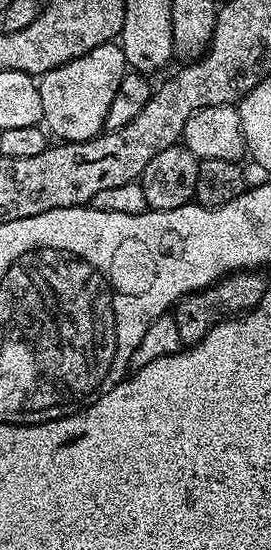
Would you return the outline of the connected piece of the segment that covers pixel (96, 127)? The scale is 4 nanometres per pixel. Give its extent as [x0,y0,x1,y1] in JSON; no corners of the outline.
[38,43,129,142]

